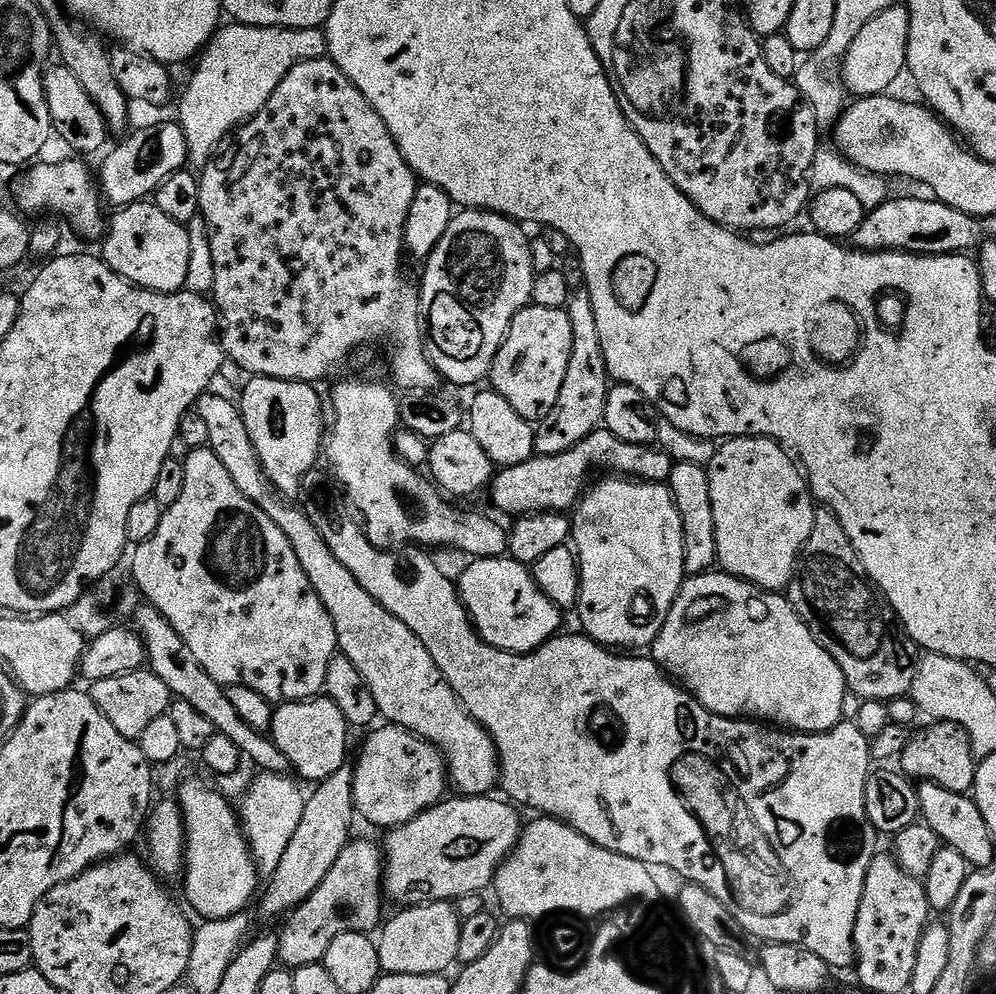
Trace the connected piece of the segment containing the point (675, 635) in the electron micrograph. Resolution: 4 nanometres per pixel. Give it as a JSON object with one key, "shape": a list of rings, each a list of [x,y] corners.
{"shape":[[[723,570],[703,572],[700,576],[688,576],[685,579],[658,638],[652,644],[650,656],[665,674],[715,716],[743,718],[753,722],[763,722],[765,725],[775,726],[781,730],[807,733],[828,732],[830,729],[838,727],[844,720],[844,698],[849,695],[849,690],[842,670],[838,666],[838,662],[834,662],[834,658],[814,638],[814,634],[810,634],[810,630],[804,625],[802,618],[792,608],[792,601],[788,599],[787,595],[765,592],[763,588],[755,588],[754,585],[748,584],[736,576],[730,576]]]}

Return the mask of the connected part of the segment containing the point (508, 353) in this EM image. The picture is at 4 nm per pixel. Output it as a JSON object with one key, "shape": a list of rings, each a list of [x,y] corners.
{"shape":[[[537,304],[523,308],[514,318],[494,358],[491,387],[502,394],[502,398],[522,414],[522,418],[533,422],[544,420],[546,414],[554,410],[554,402],[558,402],[566,378],[566,366],[570,366],[571,349],[570,318],[565,309],[546,310],[546,306]]]}

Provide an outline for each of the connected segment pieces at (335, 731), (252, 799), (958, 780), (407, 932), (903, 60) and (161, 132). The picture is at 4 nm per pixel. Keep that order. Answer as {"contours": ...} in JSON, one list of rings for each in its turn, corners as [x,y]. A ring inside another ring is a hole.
{"contours":[[[[327,698],[291,700],[289,704],[279,705],[272,713],[271,738],[278,750],[286,754],[291,771],[301,781],[325,780],[346,763],[349,759],[348,732],[350,725],[346,718],[342,718],[342,710],[338,710],[338,706]]],[[[265,772],[257,775],[239,805],[240,823],[244,825],[244,835],[248,837],[252,856],[256,859],[256,870],[261,877],[271,878],[274,870],[278,870],[278,862],[282,862],[282,854],[286,854],[286,846],[290,846],[294,830],[298,830],[298,822],[302,822],[306,796],[300,793],[299,786],[291,775]]],[[[932,722],[929,723],[929,725],[929,728],[922,729],[917,736],[915,733],[915,735],[909,739],[906,750],[902,750],[902,754],[898,757],[899,771],[913,782],[931,782],[942,786],[946,790],[954,790],[955,792],[965,794],[971,793],[978,763],[978,757],[976,757],[972,749],[972,739],[968,737],[966,730],[962,730],[957,724]]],[[[452,902],[442,904],[417,904],[405,907],[392,921],[383,925],[378,936],[380,949],[380,966],[387,975],[398,974],[434,974],[435,976],[447,973],[448,967],[456,964],[458,954],[458,938],[460,937],[461,918],[456,912],[456,905]]],[[[907,7],[888,8],[875,16],[854,38],[850,50],[842,61],[842,79],[845,89],[853,92],[853,97],[883,96],[888,88],[905,71],[908,63],[908,35],[910,34],[910,18],[912,13]]],[[[179,123],[156,124],[153,128],[140,128],[133,131],[104,160],[100,172],[98,168],[98,187],[103,199],[116,204],[117,209],[151,197],[170,178],[170,174],[185,171],[188,164],[186,134]],[[132,136],[132,137],[131,137]]]]}

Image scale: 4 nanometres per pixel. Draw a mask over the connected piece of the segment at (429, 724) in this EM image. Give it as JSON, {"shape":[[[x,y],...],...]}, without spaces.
{"shape":[[[212,390],[196,401],[194,410],[202,414],[206,427],[210,429],[208,447],[214,454],[218,454],[222,466],[226,466],[226,471],[230,473],[230,478],[234,478],[234,486],[238,486],[238,490],[242,490],[242,494],[246,494],[250,502],[257,504],[272,519],[274,526],[278,526],[278,530],[286,534],[290,546],[294,546],[294,554],[298,554],[298,562],[302,562],[302,570],[306,570],[310,586],[314,586],[318,598],[322,598],[322,606],[326,606],[334,622],[339,651],[346,658],[350,658],[350,662],[354,662],[358,670],[362,670],[366,686],[370,686],[370,691],[374,693],[377,713],[383,719],[385,716],[389,725],[404,728],[407,732],[421,736],[423,740],[429,740],[444,755],[444,763],[448,765],[448,779],[451,787],[457,788],[457,793],[465,796],[489,795],[493,791],[491,788],[500,784],[500,755],[496,753],[496,744],[485,728],[464,709],[460,699],[446,682],[442,670],[438,670],[434,658],[430,658],[430,650],[426,650],[426,646],[418,642],[414,630],[410,630],[406,622],[398,622],[398,618],[394,618],[390,610],[374,602],[374,598],[370,598],[370,594],[362,590],[362,586],[358,586],[354,574],[350,574],[350,570],[346,570],[346,566],[342,566],[342,562],[338,562],[338,558],[330,554],[330,546],[326,546],[322,534],[318,534],[318,526],[310,522],[303,507],[296,505],[295,508],[292,505],[295,503],[289,502],[269,484],[254,450],[254,442],[250,442],[250,434],[246,431],[246,422],[240,413],[239,403],[235,399],[227,400],[226,397],[219,396],[216,390]]]}

